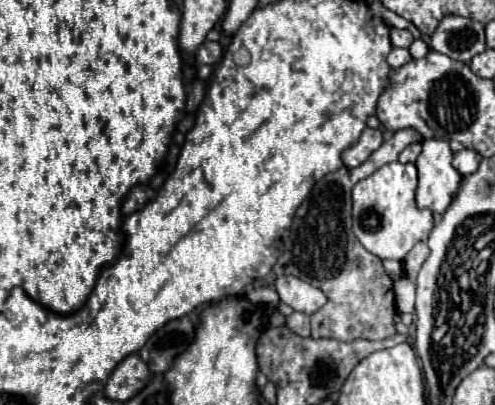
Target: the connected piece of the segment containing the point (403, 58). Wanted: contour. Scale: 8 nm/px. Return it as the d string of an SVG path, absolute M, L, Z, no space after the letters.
M394 47L394 49L388 53L386 61L388 61L390 67L400 67L400 65L404 65L404 63L410 61L410 53L408 53L408 49L398 49L398 47Z

